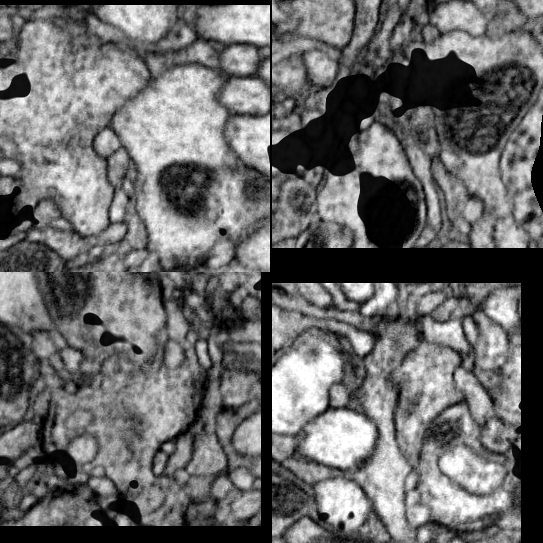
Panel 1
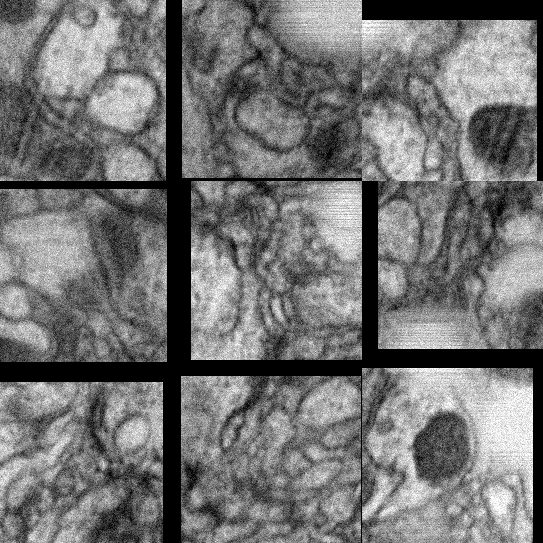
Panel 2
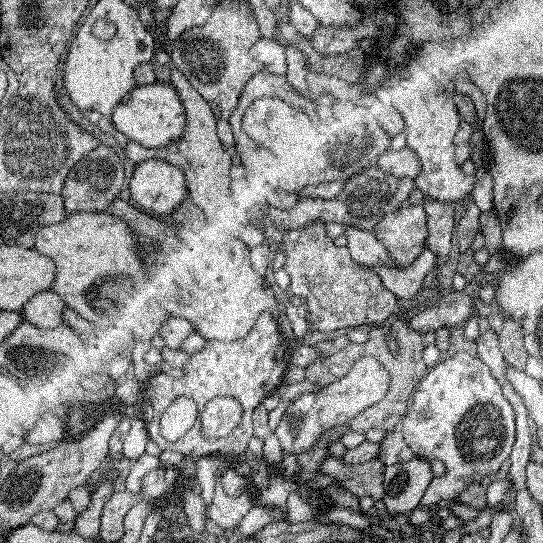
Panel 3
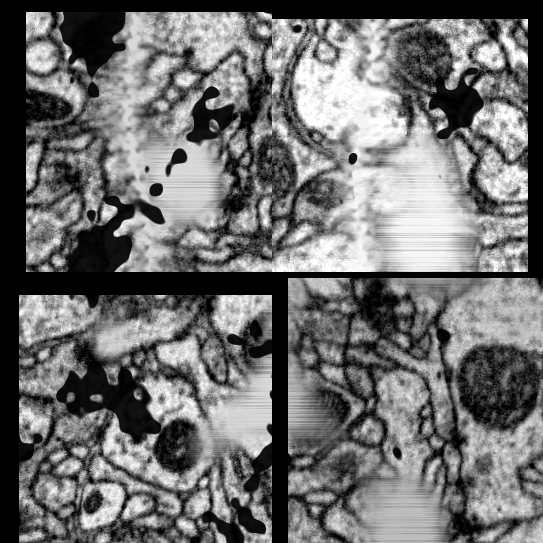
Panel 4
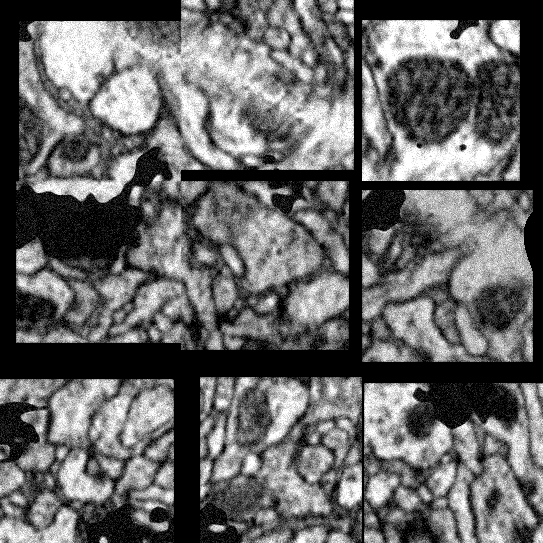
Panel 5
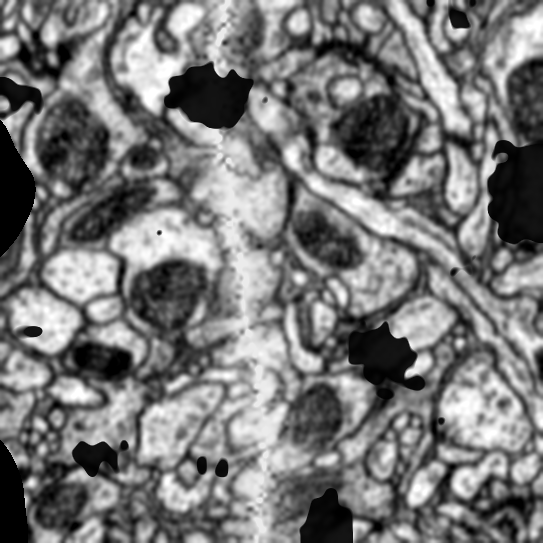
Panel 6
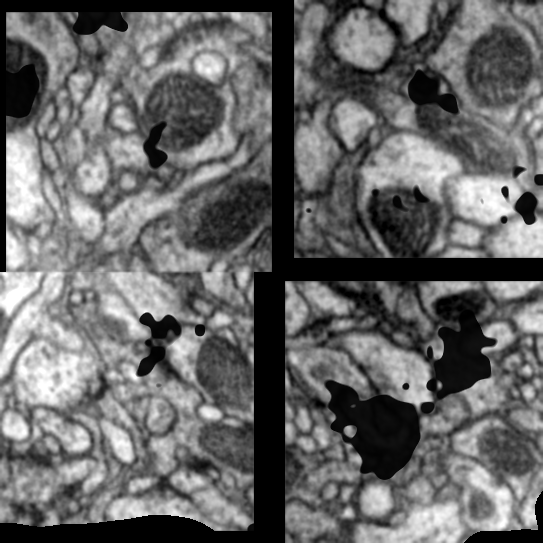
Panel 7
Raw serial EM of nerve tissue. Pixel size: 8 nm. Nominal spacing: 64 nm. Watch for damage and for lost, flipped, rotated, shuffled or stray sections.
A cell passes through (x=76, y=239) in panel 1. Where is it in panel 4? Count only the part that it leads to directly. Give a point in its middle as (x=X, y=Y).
(x=369, y=431)

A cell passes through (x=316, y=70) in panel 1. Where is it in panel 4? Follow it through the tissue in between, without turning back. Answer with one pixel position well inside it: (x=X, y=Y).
(x=401, y=394)

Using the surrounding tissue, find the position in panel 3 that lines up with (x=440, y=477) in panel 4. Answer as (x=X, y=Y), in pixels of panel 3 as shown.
(x=473, y=207)

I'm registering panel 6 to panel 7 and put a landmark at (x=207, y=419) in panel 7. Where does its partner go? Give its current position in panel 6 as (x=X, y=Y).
(x=332, y=466)

